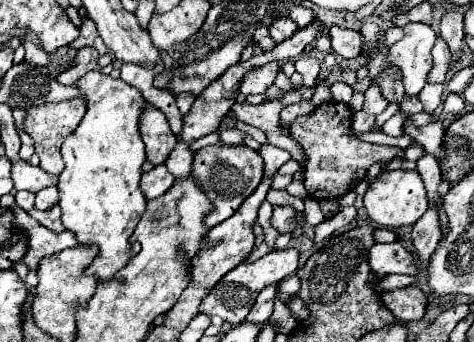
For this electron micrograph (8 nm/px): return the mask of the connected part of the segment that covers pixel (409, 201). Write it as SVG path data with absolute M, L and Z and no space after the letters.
M403 169L387 171L375 183L371 183L365 193L363 203L365 203L365 211L367 211L369 219L383 227L389 227L389 229L415 225L417 219L429 207L429 199L427 199L427 191L421 181L421 175L417 171L403 171Z

